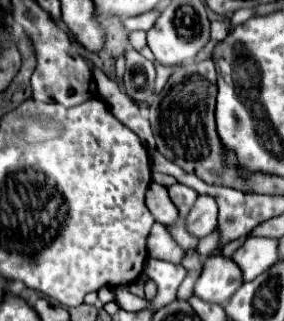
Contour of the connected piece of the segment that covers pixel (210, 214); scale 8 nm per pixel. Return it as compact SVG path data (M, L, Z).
M199 195L187 217L187 225L197 237L209 235L217 225L217 201L211 195Z

